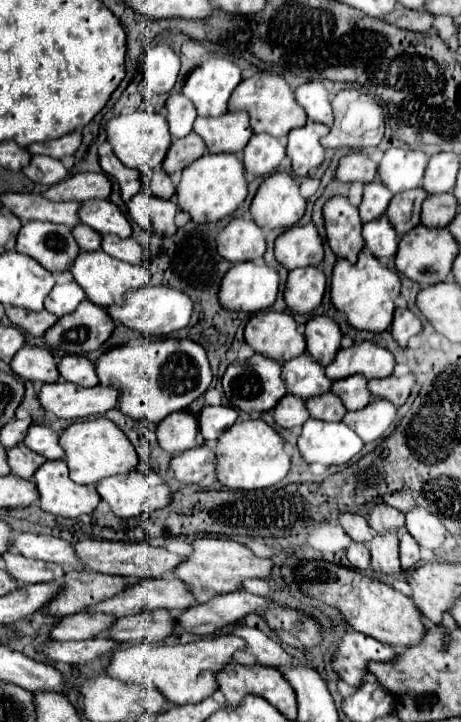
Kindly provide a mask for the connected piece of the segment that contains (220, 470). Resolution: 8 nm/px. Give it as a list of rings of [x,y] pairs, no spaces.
[[[247,420],[233,424],[215,444],[217,480],[229,490],[259,490],[285,478],[291,466],[289,454],[283,450],[283,438],[263,420]]]

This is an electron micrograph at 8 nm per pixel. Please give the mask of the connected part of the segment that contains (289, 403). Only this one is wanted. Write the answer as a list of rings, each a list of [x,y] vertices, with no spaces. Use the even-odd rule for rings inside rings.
[[[285,394],[283,400],[279,400],[279,404],[273,408],[273,420],[281,428],[303,426],[303,422],[307,418],[309,418],[309,412],[307,412],[303,400],[293,394]]]

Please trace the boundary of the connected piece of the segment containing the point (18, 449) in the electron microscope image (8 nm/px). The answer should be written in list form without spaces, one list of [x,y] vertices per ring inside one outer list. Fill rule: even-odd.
[[[23,442],[17,444],[15,448],[7,450],[7,464],[9,464],[13,476],[29,480],[43,462],[45,462],[45,458],[35,454],[35,452],[31,452],[29,448],[25,448]]]

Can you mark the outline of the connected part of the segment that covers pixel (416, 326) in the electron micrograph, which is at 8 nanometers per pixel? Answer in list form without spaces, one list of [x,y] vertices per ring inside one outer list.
[[[397,308],[395,316],[393,316],[393,324],[391,324],[391,334],[393,340],[405,348],[407,340],[411,336],[415,336],[421,330],[421,320],[409,310],[409,308]]]

